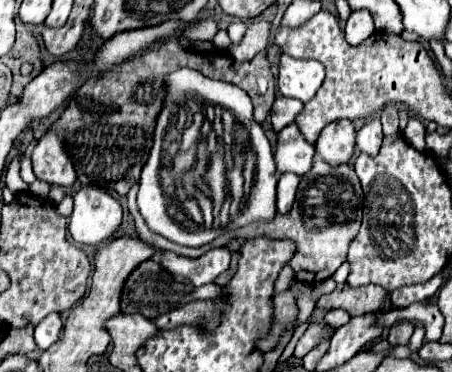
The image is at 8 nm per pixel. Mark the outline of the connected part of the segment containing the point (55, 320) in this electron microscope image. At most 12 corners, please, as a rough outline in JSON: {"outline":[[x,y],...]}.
{"outline":[[48,314],[34,330],[40,350],[52,346],[62,330],[60,314]]}

